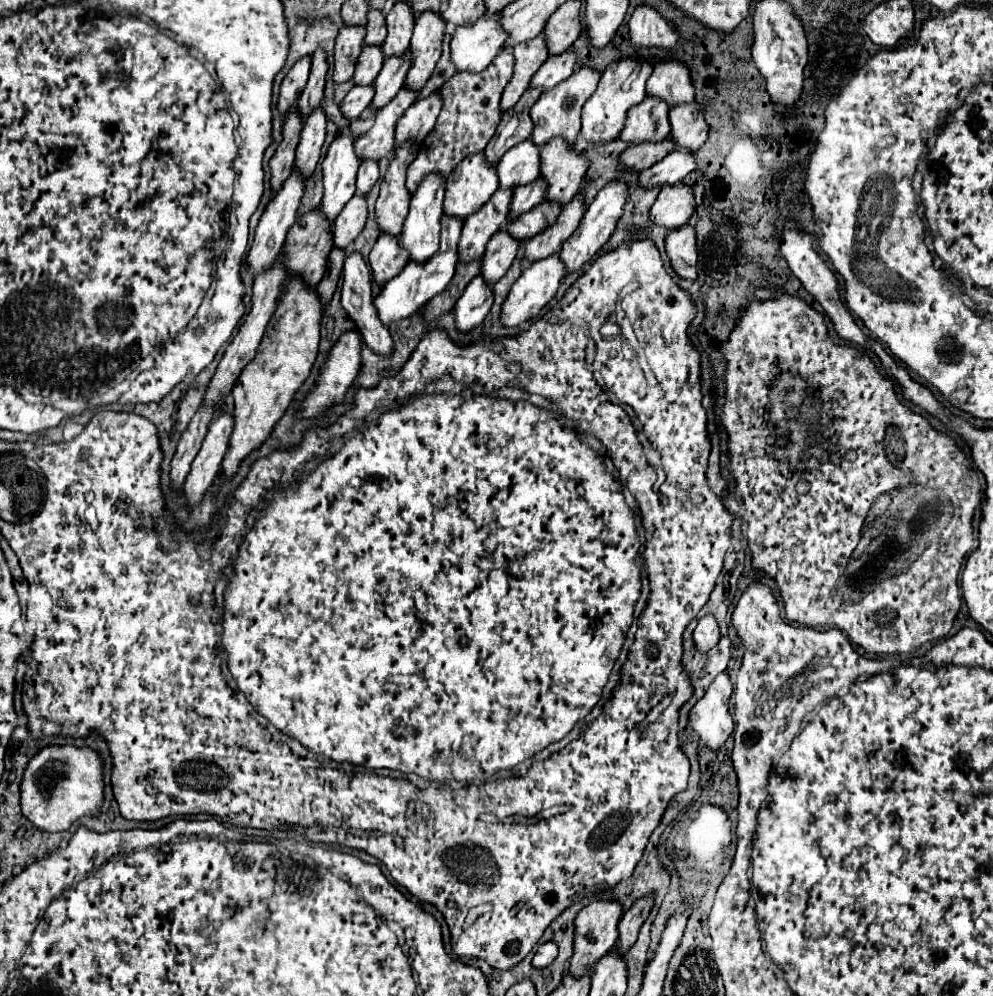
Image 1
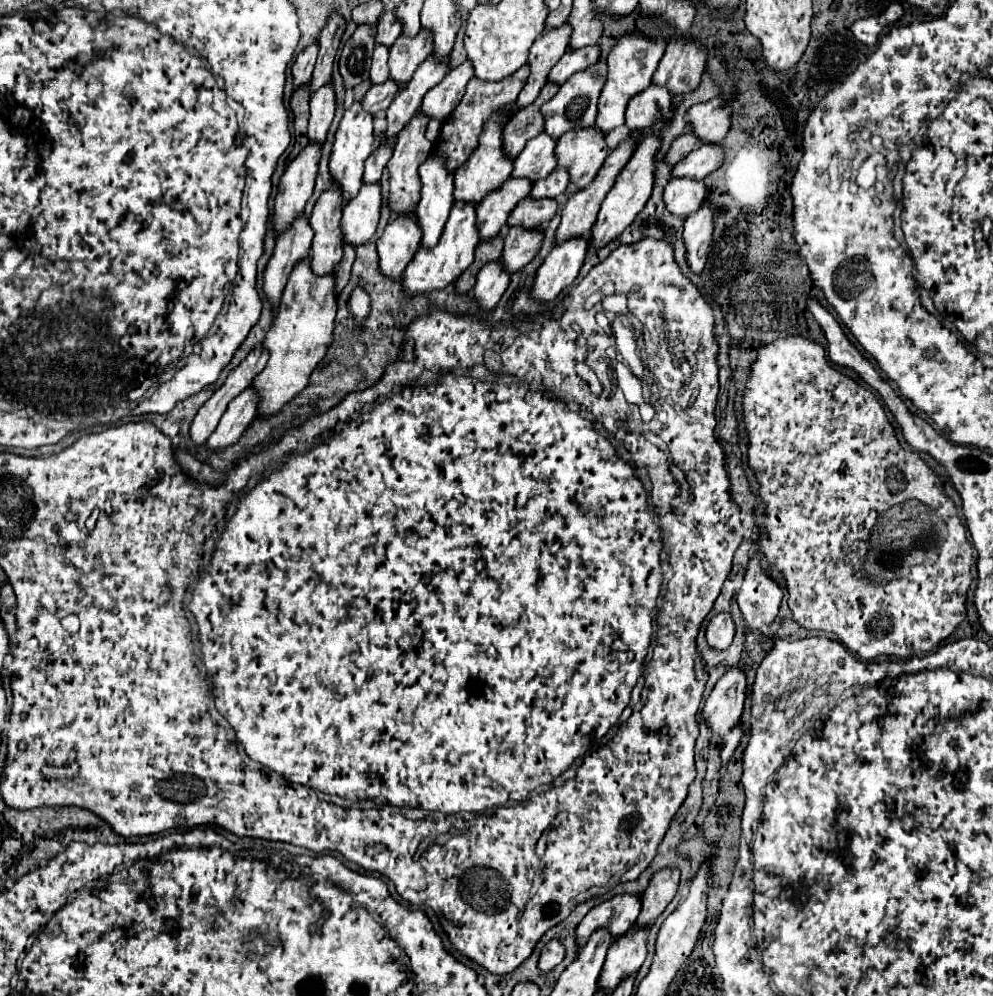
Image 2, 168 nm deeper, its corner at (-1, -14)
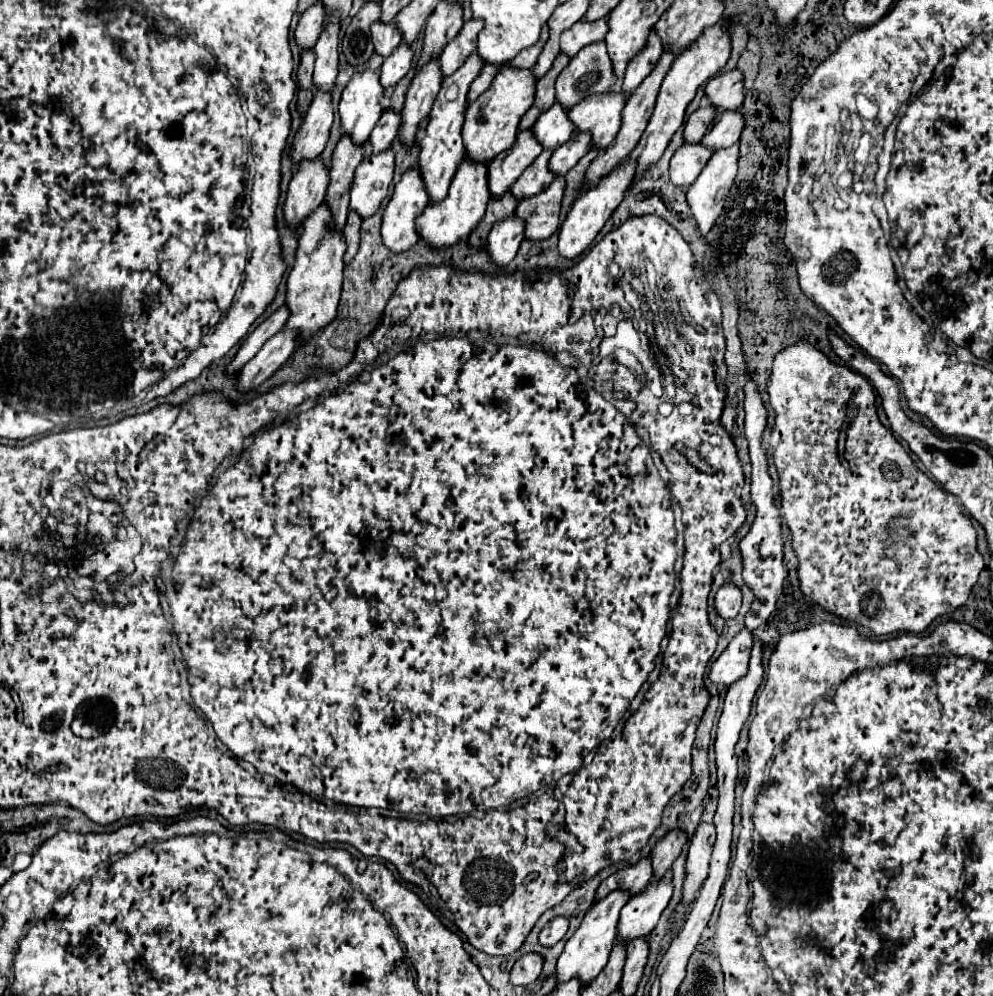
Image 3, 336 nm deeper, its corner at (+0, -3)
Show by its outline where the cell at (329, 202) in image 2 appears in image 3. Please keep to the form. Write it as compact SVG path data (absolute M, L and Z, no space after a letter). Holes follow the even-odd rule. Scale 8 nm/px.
M342 135L334 149L332 167L330 167L330 185L326 193L326 203L330 205L334 227L340 231L348 217L350 203L350 187L354 179L354 171L364 157L364 145L356 145L350 135Z

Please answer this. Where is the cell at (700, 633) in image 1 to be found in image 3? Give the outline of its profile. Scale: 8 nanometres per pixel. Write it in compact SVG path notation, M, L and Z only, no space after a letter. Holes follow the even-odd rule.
M726 583L718 589L716 593L716 611L720 617L724 619L734 619L740 611L740 603L742 603L742 591L734 585L734 583Z

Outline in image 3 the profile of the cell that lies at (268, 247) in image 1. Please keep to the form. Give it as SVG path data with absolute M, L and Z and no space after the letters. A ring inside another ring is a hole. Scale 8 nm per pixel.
M316 91L304 115L304 123L296 135L296 141L292 145L292 159L302 161L318 157L328 143L332 121L334 121L332 93Z

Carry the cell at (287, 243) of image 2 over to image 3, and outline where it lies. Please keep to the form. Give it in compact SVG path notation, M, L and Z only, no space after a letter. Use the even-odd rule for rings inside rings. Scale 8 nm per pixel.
M318 155L316 159L302 159L292 175L284 205L284 215L292 229L300 229L306 215L310 215L310 211L314 211L324 201L326 187L328 169L324 167L322 157Z

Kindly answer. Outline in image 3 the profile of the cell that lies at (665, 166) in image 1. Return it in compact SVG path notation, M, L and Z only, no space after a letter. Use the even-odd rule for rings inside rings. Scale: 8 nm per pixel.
M740 109L718 113L714 123L708 127L708 133L704 135L702 143L706 143L712 149L730 147L738 143L742 129L744 129L744 115L740 113Z

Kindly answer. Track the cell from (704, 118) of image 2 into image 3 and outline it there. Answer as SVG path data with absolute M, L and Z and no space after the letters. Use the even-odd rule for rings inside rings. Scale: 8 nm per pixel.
M740 69L718 73L706 85L706 97L718 111L740 109L744 103L744 75Z

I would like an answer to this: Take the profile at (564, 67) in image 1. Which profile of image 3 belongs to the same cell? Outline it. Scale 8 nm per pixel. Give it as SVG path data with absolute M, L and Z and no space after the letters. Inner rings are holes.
M606 17L598 21L590 21L590 23L580 19L578 23L574 23L570 29L562 33L562 53L566 53L568 57L574 57L582 47L594 41L602 41L606 33L608 33Z

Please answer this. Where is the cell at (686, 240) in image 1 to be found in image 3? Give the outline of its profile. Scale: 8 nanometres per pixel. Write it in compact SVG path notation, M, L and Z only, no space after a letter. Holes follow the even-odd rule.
M738 143L726 149L716 149L706 167L702 169L700 177L686 193L688 203L692 207L692 215L698 221L698 229L702 231L702 235L706 235L712 229L714 221L724 209L726 195L738 171L738 157Z

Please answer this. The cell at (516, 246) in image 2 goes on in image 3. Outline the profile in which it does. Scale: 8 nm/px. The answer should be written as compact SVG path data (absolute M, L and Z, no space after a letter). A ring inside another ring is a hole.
M558 175L542 193L522 199L516 207L516 215L526 221L526 239L548 239L560 225L560 205L566 191L566 181Z

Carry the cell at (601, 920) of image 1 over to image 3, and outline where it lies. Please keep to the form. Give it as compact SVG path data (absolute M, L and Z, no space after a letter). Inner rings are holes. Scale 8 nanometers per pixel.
M644 857L638 863L634 863L630 867L624 867L620 871L612 873L608 879L604 879L602 885L596 891L596 899L600 899L602 895L614 891L616 887L626 887L628 891L638 893L642 887L646 887L646 883L652 881L652 875L654 875L654 871L652 871L650 857Z

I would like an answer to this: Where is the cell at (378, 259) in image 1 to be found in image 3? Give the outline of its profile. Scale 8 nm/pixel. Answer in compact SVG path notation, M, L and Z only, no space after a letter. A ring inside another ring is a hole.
M414 165L396 183L392 199L382 217L382 239L390 251L408 251L420 239L414 221L426 203L430 203L426 185L418 165Z

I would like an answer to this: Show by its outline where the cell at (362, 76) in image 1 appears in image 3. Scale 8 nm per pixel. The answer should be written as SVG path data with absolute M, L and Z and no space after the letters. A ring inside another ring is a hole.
M376 21L372 25L372 39L374 39L374 47L376 53L380 53L382 57L388 57L402 41L402 35L396 27L396 23L382 23Z

